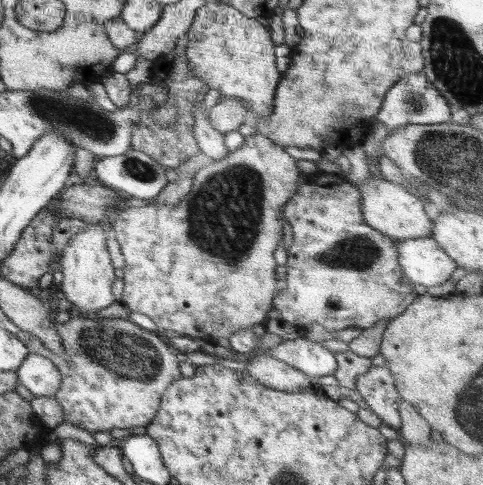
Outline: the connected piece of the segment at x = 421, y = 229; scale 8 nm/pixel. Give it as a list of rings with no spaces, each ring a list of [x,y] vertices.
[[[368,178],[356,186],[361,194],[361,209],[364,220],[394,242],[430,237],[433,229],[433,220],[426,215],[423,203],[406,190],[406,187],[383,178]]]

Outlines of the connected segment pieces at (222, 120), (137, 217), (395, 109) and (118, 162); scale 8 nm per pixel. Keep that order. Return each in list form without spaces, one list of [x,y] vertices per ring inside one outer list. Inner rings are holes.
[[[220,98],[220,101],[207,109],[212,126],[223,133],[237,130],[249,120],[247,106],[236,98]]]
[[[256,132],[247,137],[243,145],[240,145],[234,152],[228,153],[226,157],[215,161],[205,161],[203,166],[192,175],[191,191],[178,204],[122,207],[112,218],[114,235],[121,246],[121,253],[125,260],[124,268],[118,272],[124,282],[124,288],[122,296],[117,301],[126,304],[131,311],[149,316],[158,326],[159,331],[173,330],[179,335],[186,335],[207,344],[219,338],[231,337],[242,329],[251,329],[252,326],[258,326],[258,324],[265,325],[268,320],[267,312],[273,309],[274,298],[280,292],[276,286],[278,279],[274,272],[278,264],[273,257],[274,250],[278,248],[278,242],[283,238],[283,225],[278,215],[282,212],[286,201],[297,192],[299,176],[300,171],[296,165],[296,159],[288,155],[284,147]]]
[[[423,71],[401,78],[385,95],[380,110],[375,114],[378,122],[386,126],[389,134],[399,128],[411,124],[438,124],[451,120],[451,106],[448,101],[436,91],[436,87],[429,82]]]
[[[133,147],[128,153],[118,156],[104,157],[95,162],[94,176],[106,187],[112,187],[123,195],[139,199],[152,200],[169,183],[166,180],[165,166],[150,155]]]

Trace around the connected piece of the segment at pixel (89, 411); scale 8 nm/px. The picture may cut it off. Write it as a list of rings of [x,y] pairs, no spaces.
[[[74,313],[66,323],[55,322],[55,325],[68,358],[62,358],[48,350],[33,334],[28,335],[27,350],[49,358],[61,372],[61,385],[54,397],[62,405],[64,422],[85,428],[92,434],[112,431],[113,428],[150,425],[160,408],[160,401],[166,389],[175,380],[183,377],[176,350],[165,343],[160,333],[142,329],[134,322],[128,321],[128,318],[88,318]]]

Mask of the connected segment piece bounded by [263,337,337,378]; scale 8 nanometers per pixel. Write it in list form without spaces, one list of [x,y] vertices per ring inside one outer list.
[[[304,337],[282,341],[263,354],[286,362],[309,377],[319,378],[326,374],[333,374],[337,367],[334,353],[328,351],[322,343],[309,341]]]

